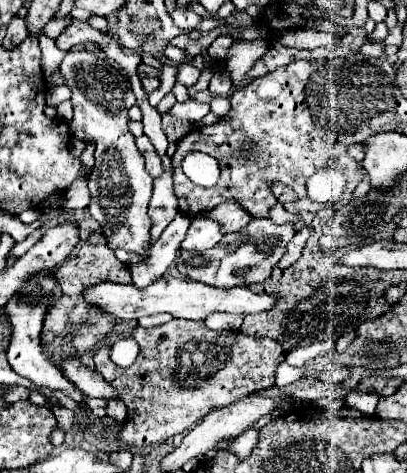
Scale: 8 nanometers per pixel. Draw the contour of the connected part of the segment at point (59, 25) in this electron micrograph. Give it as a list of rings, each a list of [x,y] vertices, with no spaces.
[[[67,16],[65,20],[51,20],[51,22],[43,28],[43,32],[45,32],[49,38],[55,40],[55,38],[69,26],[69,22],[71,22],[71,16]]]

